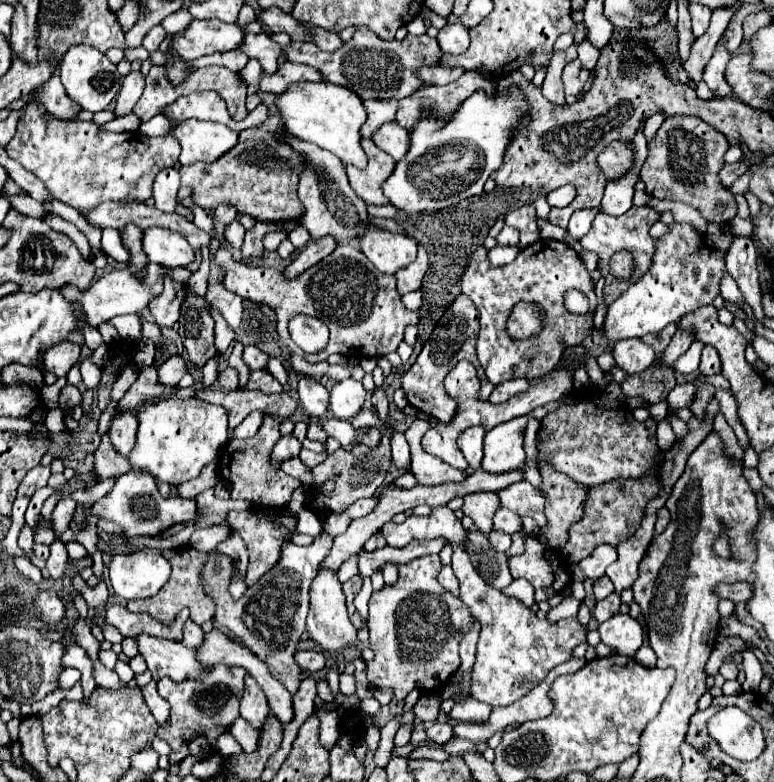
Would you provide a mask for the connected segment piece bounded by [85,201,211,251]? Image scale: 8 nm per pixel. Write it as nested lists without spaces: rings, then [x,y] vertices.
[[[107,201],[97,205],[89,215],[85,215],[87,221],[91,221],[97,227],[113,227],[123,229],[125,225],[133,223],[141,229],[147,229],[151,225],[167,227],[179,235],[183,235],[189,245],[199,251],[201,247],[211,247],[211,237],[197,229],[193,221],[187,221],[185,217],[177,213],[165,213],[159,211],[155,205],[147,205],[145,201]]]

